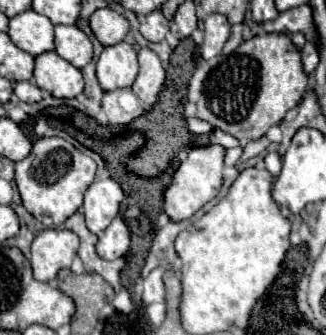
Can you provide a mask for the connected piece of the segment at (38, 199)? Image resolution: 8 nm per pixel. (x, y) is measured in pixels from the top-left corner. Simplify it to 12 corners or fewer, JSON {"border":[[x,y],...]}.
{"border":[[42,137],[16,163],[24,207],[64,223],[96,175],[92,157]]}

